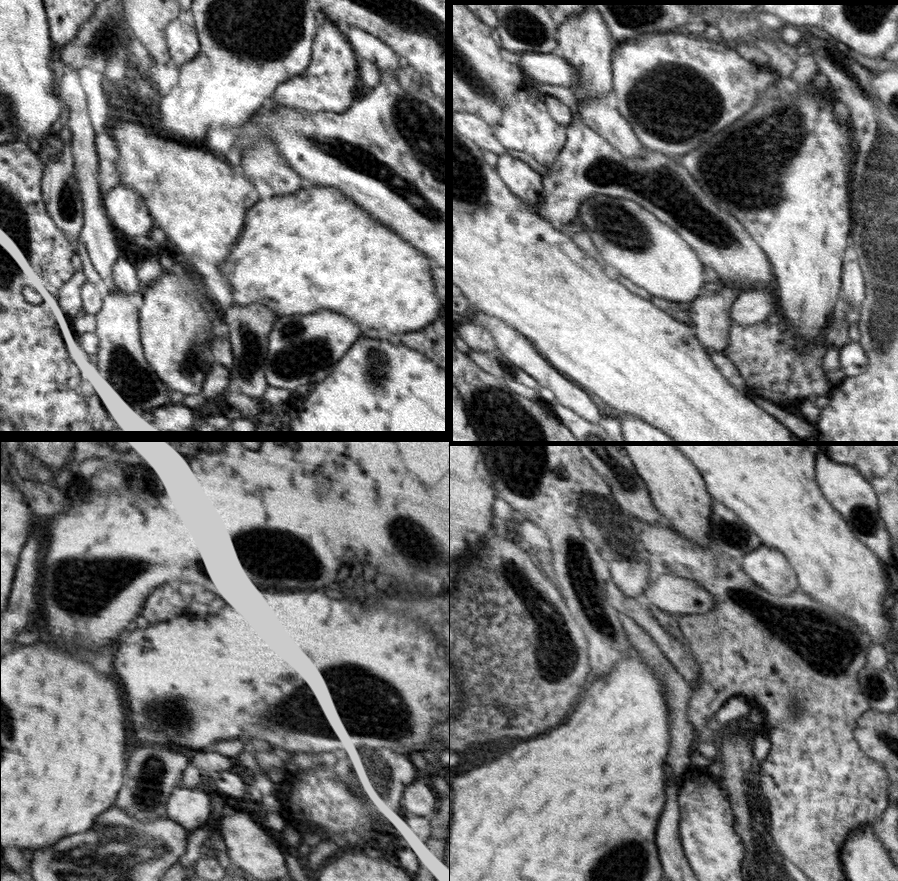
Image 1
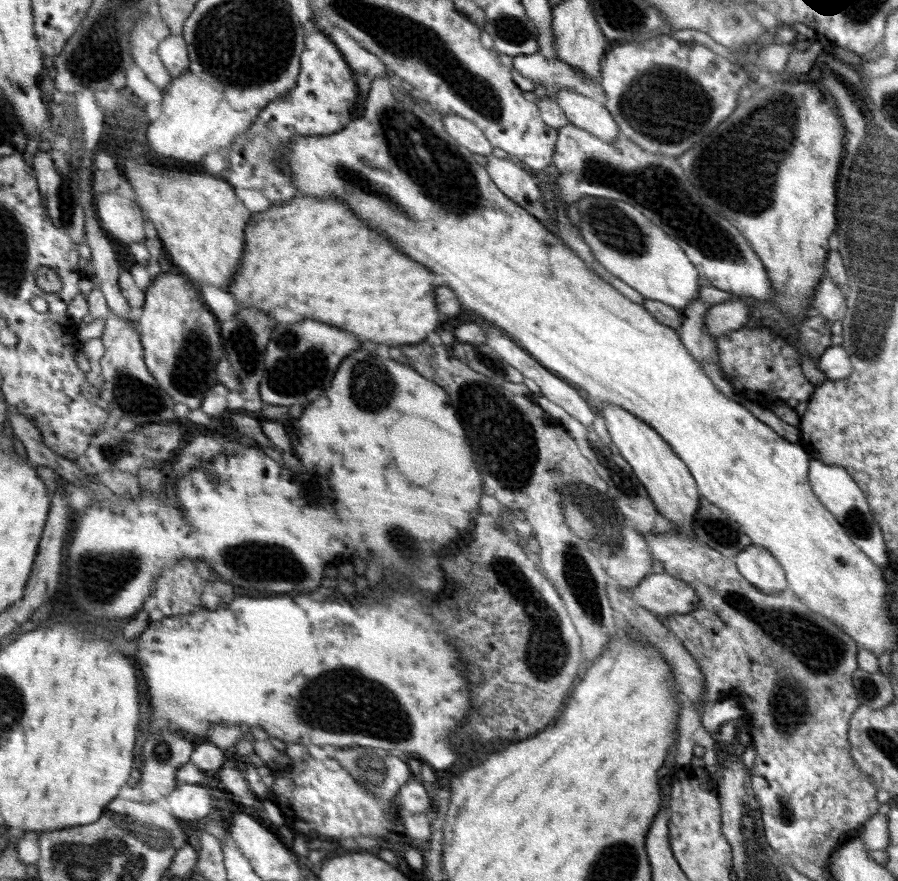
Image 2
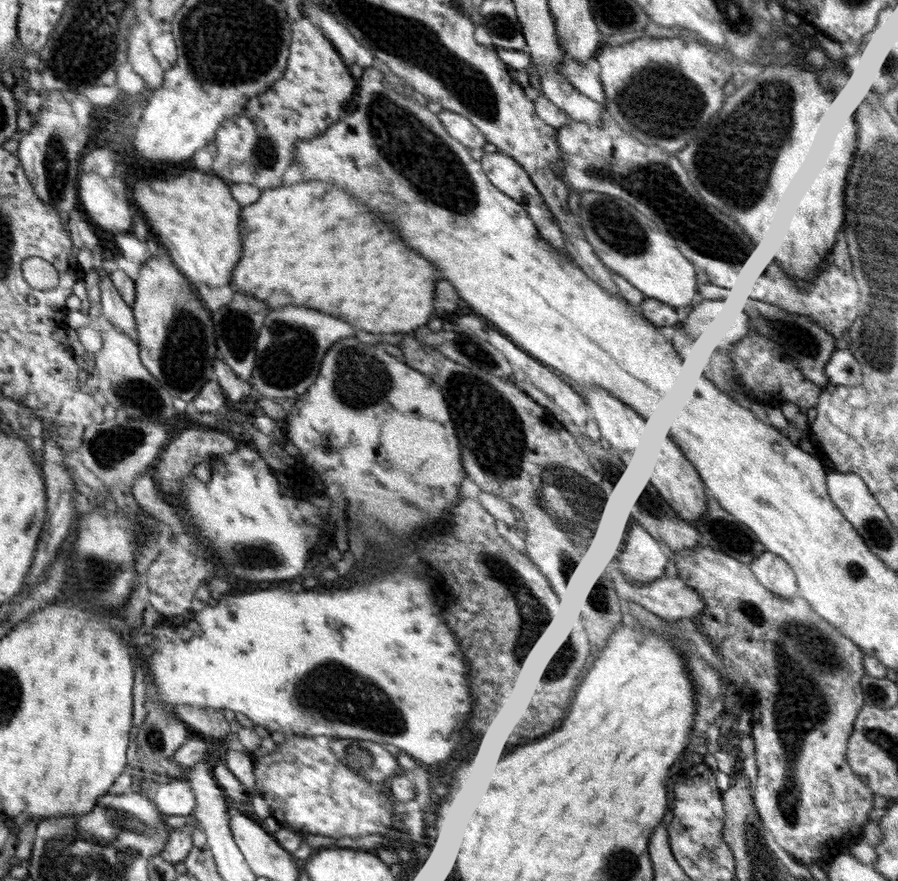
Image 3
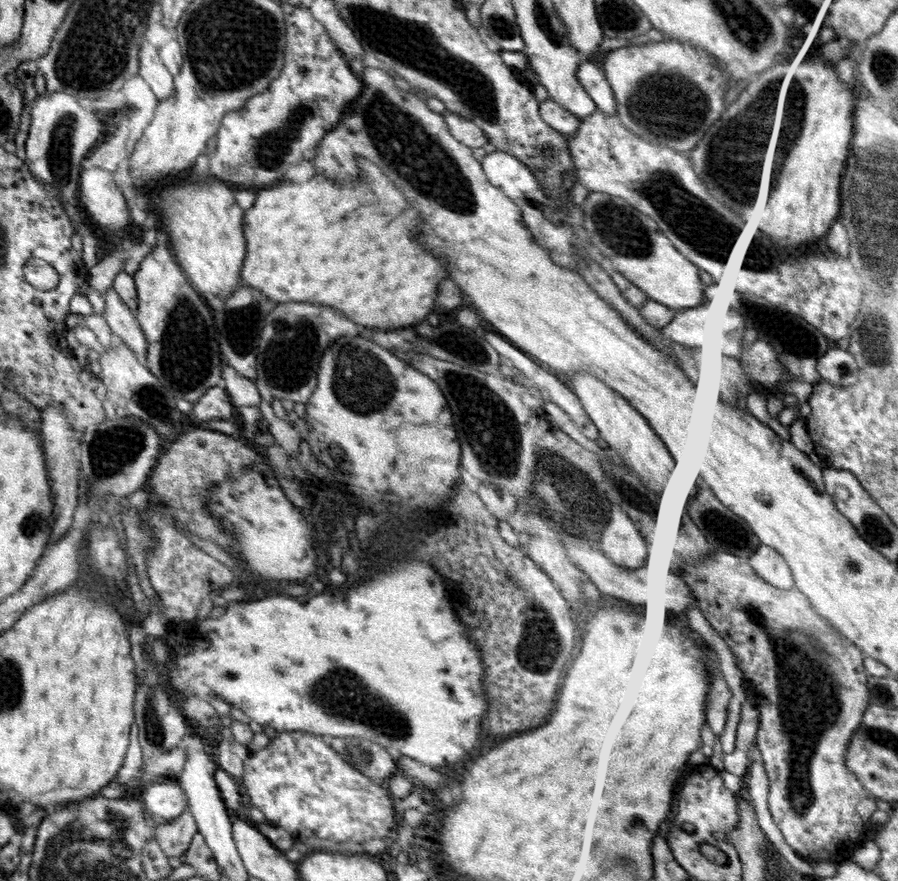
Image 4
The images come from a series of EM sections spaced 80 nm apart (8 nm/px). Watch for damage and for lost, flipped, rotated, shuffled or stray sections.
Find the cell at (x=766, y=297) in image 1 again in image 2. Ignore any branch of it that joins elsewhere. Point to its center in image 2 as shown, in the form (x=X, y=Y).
(x=724, y=318)

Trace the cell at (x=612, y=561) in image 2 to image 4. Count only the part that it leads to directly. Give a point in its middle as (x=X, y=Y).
(x=622, y=542)

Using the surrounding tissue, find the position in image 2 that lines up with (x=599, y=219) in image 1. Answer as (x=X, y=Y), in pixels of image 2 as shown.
(x=588, y=220)

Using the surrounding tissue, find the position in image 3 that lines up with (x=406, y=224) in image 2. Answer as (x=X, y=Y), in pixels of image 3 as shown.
(x=397, y=219)

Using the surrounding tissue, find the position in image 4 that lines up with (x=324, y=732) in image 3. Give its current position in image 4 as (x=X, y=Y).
(x=322, y=735)

